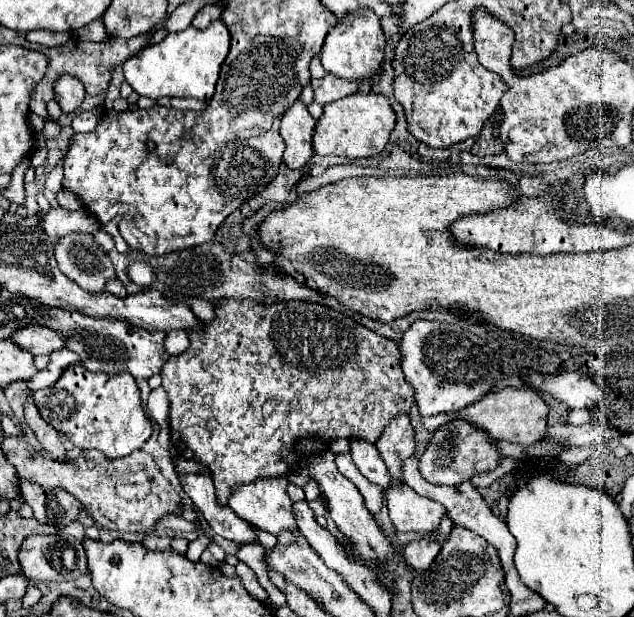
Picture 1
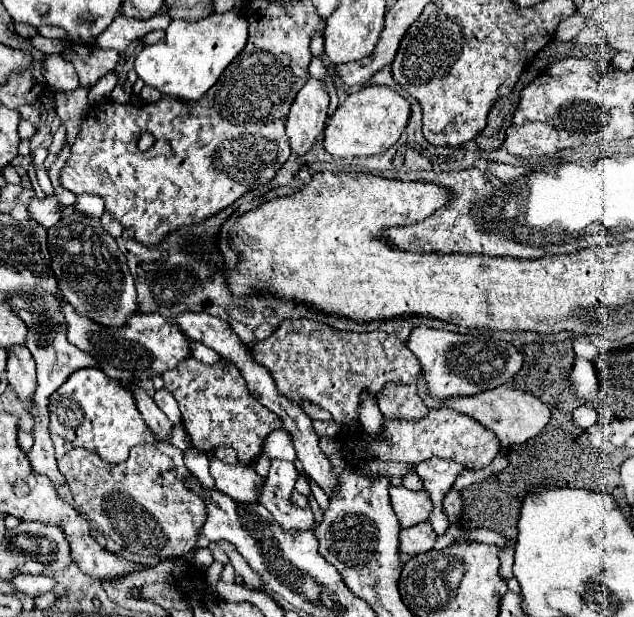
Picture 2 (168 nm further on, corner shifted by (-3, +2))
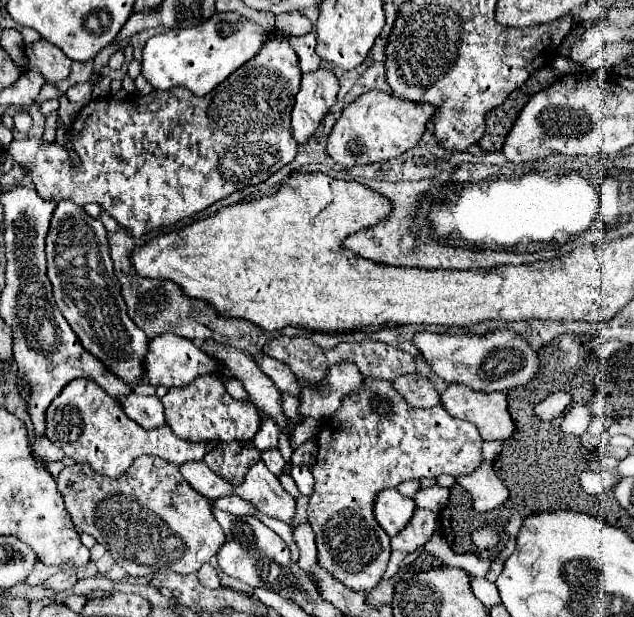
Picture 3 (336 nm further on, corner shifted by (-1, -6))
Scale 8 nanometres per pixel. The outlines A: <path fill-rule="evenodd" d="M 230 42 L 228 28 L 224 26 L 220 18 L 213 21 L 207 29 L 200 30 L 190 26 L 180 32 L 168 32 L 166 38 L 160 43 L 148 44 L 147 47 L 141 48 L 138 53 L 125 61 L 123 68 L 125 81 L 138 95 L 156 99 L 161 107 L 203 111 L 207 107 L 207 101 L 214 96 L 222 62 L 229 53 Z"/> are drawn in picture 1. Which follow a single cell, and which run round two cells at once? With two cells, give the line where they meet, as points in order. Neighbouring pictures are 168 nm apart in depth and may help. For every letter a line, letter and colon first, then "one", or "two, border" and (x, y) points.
A: two, border (157, 100), (160, 97), (192, 97), (206, 102)

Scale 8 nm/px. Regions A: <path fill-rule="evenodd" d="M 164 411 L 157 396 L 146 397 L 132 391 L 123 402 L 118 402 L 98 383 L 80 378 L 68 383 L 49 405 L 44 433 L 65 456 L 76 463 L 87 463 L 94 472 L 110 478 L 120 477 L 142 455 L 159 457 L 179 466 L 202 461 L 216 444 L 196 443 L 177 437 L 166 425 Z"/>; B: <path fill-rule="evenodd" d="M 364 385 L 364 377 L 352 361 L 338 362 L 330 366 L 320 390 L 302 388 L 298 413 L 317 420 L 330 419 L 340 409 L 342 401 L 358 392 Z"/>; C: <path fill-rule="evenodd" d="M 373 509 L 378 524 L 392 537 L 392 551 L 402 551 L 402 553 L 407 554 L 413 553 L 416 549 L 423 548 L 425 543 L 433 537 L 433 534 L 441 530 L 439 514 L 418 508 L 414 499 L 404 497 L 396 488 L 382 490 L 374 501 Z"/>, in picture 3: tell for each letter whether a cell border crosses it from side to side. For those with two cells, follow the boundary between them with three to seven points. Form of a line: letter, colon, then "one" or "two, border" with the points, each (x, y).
A: two, border (122, 402), (121, 408), (124, 412), (142, 427), (149, 429), (165, 425)
B: one
C: two, border (417, 507), (404, 527), (392, 537)

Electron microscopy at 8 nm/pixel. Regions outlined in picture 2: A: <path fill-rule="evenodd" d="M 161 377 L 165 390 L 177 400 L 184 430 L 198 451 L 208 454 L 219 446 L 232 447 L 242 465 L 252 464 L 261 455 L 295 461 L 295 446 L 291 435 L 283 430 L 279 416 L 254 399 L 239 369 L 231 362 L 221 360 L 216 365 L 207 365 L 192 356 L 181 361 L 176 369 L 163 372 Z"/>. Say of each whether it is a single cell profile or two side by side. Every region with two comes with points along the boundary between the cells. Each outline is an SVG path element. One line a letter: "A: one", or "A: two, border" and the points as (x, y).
A: two, border (281, 428), (272, 430), (265, 437), (261, 446), (262, 454)

